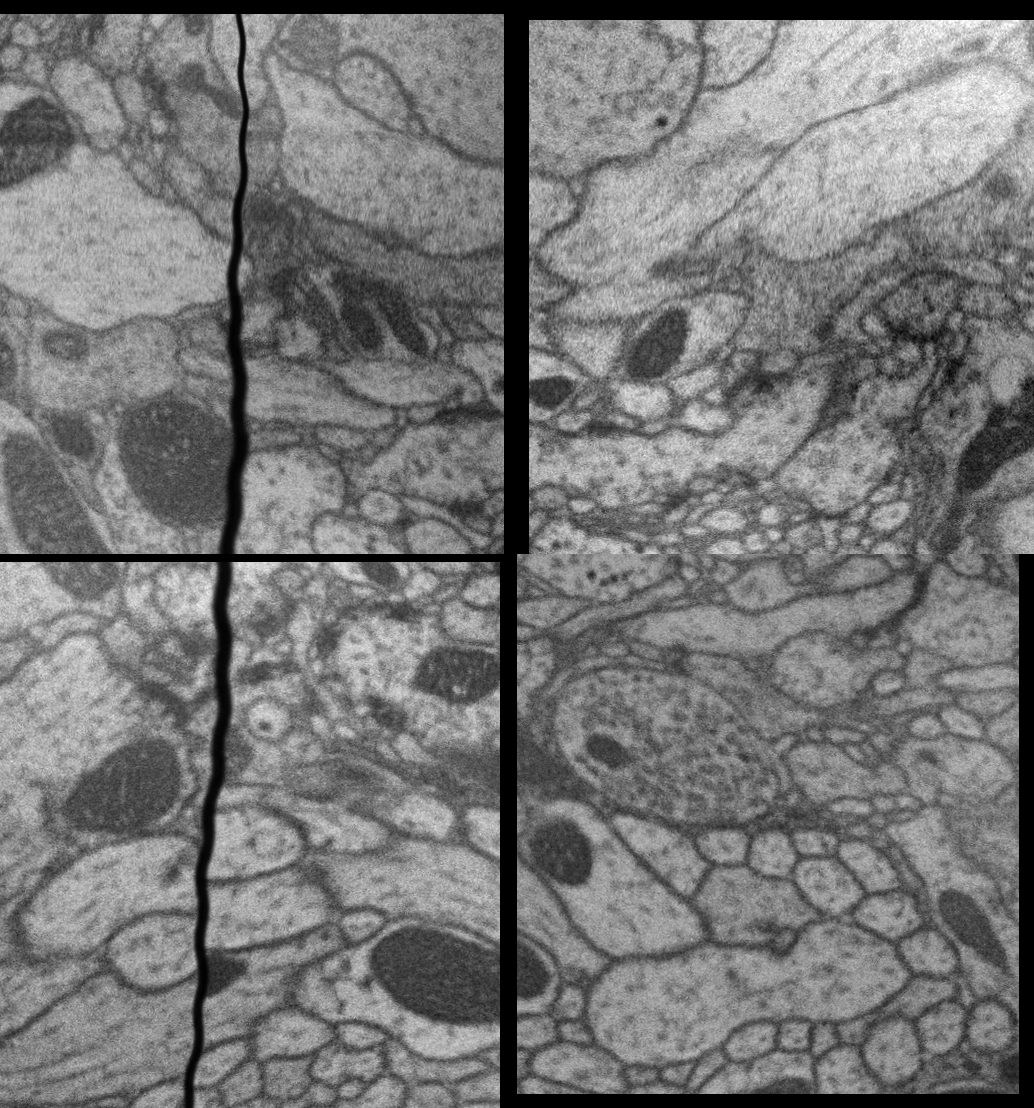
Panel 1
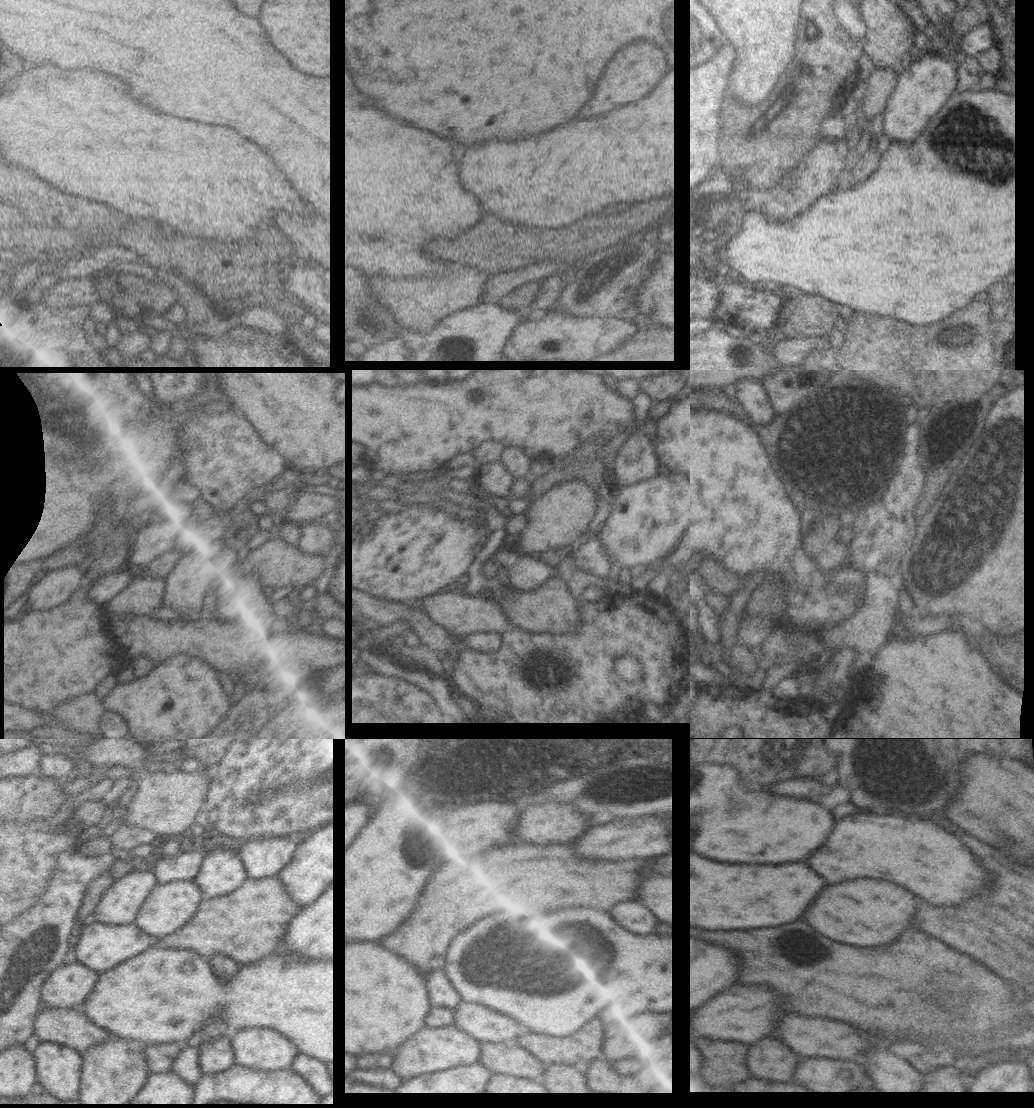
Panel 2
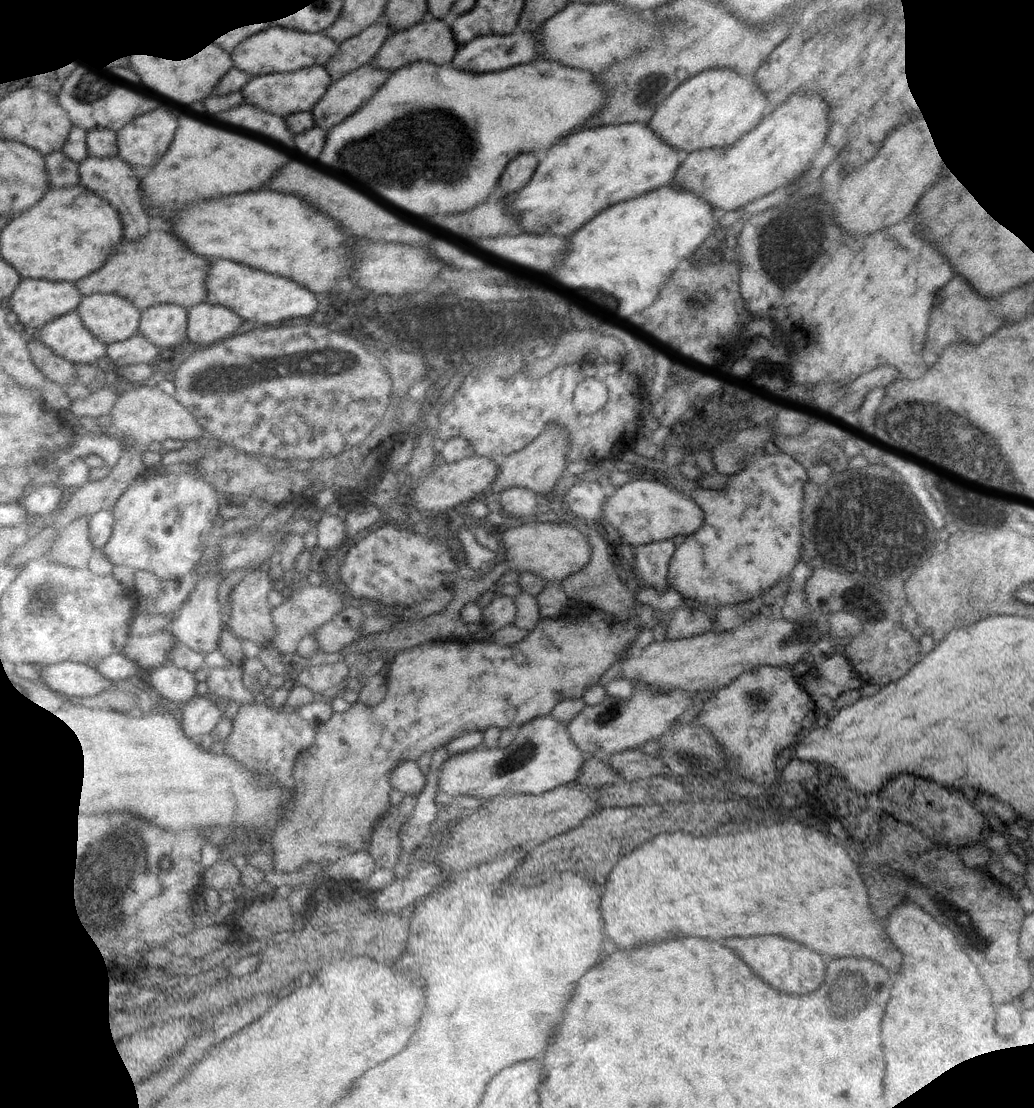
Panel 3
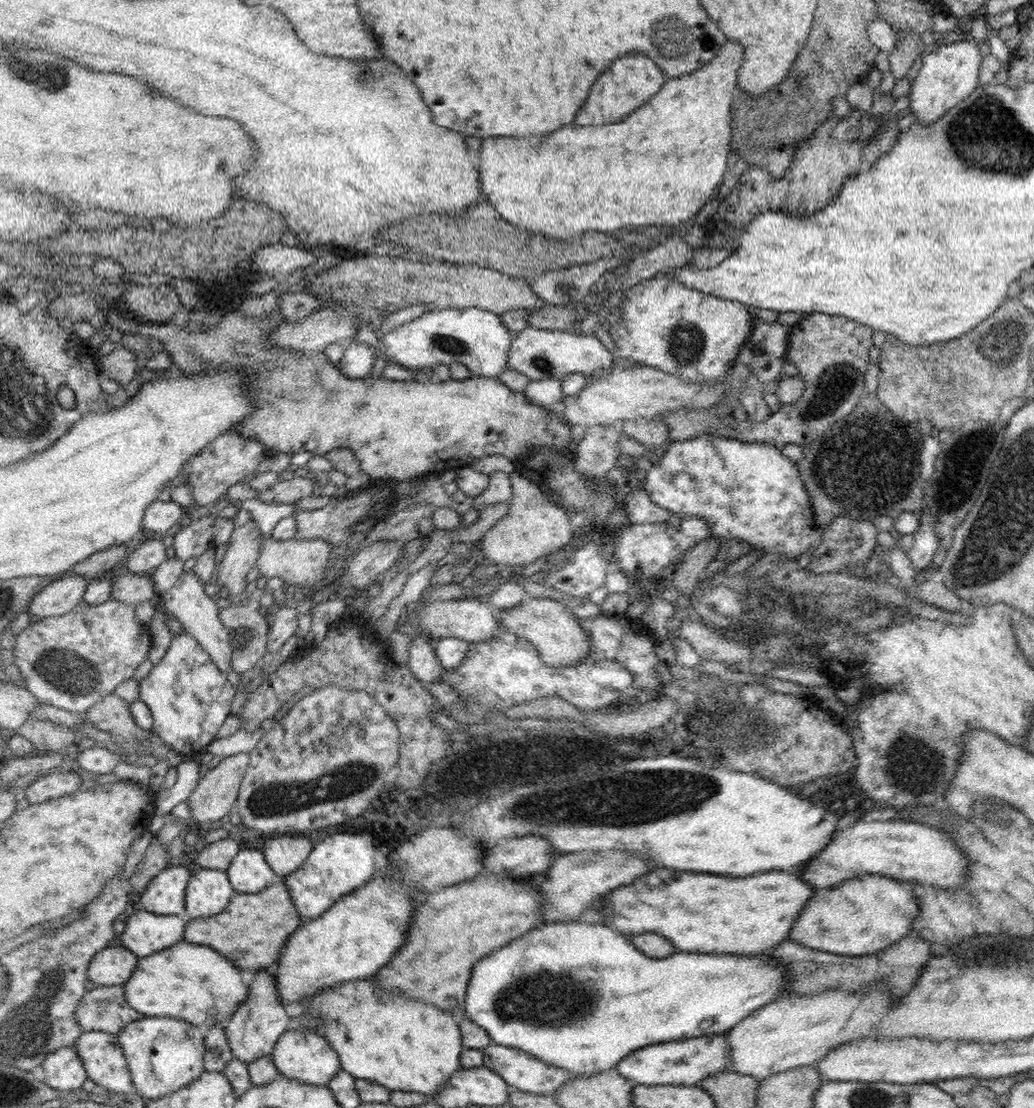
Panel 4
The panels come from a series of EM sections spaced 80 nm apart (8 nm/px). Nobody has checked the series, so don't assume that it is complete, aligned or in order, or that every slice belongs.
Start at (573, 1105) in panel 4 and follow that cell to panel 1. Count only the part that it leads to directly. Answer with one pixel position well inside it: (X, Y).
(410, 1068)

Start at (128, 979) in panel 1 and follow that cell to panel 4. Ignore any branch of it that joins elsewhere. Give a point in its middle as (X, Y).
(864, 916)

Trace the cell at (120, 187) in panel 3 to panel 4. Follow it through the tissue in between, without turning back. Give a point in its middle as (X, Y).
(253, 1029)

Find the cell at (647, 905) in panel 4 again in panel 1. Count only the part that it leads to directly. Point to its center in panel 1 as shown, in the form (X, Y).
(283, 905)

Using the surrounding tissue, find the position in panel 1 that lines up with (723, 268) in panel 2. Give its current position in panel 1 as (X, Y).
(263, 287)

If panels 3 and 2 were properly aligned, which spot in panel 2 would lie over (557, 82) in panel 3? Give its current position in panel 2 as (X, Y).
(717, 981)

